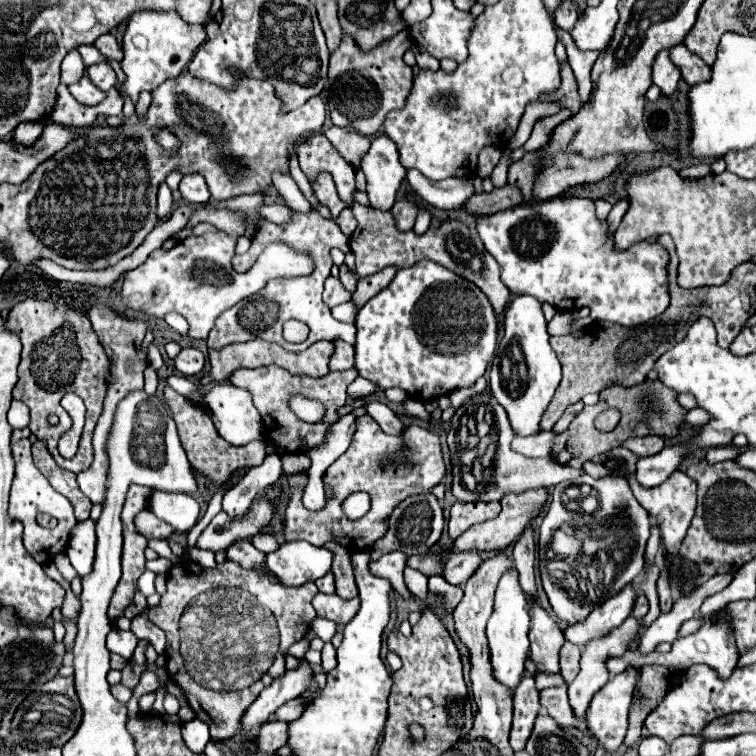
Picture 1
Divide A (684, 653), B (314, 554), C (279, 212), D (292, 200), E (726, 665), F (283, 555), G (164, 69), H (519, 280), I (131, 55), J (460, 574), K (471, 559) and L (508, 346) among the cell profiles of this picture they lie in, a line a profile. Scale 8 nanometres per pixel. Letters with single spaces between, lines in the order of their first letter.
A E
B F
C
D
G I
H
J K
L

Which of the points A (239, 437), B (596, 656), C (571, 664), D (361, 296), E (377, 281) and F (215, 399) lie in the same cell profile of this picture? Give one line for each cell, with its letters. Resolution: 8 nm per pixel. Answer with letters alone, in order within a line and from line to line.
A F
B
C
D E

